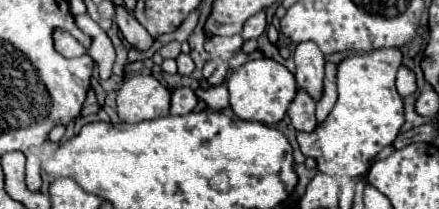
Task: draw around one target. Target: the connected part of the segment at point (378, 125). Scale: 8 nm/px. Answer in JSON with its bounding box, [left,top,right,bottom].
[297,48,405,180]

